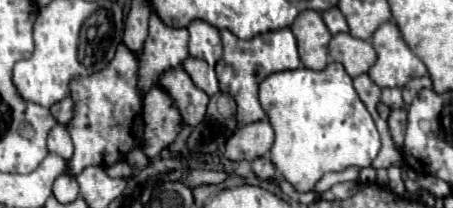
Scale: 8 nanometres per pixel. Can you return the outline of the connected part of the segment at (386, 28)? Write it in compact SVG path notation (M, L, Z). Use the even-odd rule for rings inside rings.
M388 21L378 27L372 37L378 61L368 71L378 87L404 87L414 77L428 75L426 65L406 45L396 23Z

